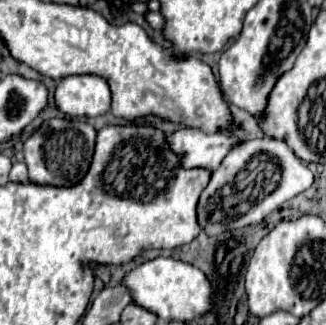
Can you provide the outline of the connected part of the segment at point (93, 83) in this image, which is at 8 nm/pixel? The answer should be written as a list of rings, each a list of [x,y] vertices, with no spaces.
[[[70,75],[56,83],[54,103],[72,117],[98,117],[110,109],[110,87],[98,75]]]

